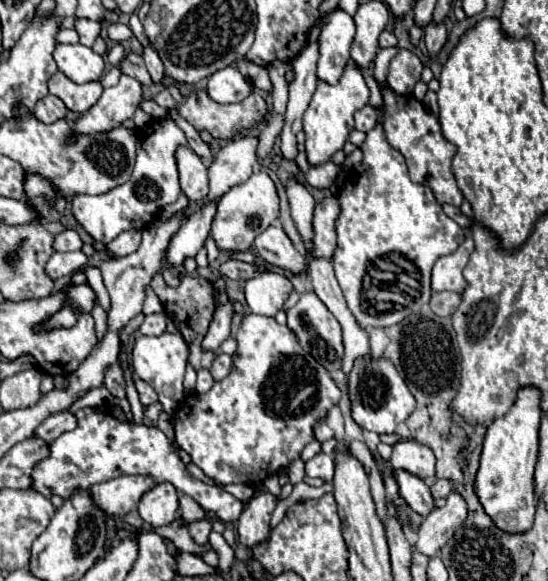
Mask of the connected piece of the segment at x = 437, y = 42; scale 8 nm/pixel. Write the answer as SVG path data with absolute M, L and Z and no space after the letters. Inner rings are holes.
M427 25L425 27L425 35L423 35L423 41L425 41L425 47L427 47L427 53L431 59L435 59L443 47L447 39L447 31L445 31L445 25Z

